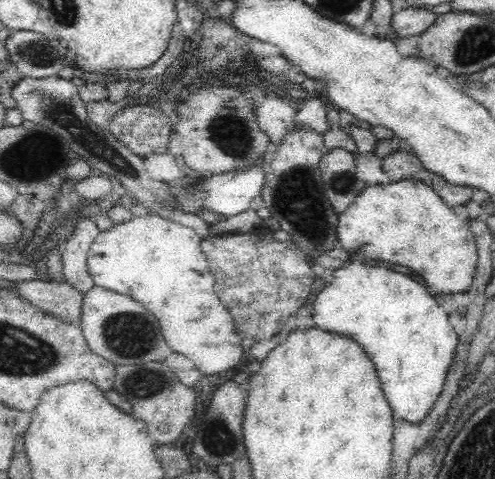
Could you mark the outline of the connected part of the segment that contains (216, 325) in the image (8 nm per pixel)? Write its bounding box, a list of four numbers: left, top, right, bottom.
[87,214,246,376]

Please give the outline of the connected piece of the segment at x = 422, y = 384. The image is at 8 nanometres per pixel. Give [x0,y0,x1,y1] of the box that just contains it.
[312,256,459,422]

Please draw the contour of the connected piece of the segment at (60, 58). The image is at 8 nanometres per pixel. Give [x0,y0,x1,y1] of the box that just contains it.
[4,30,65,79]

